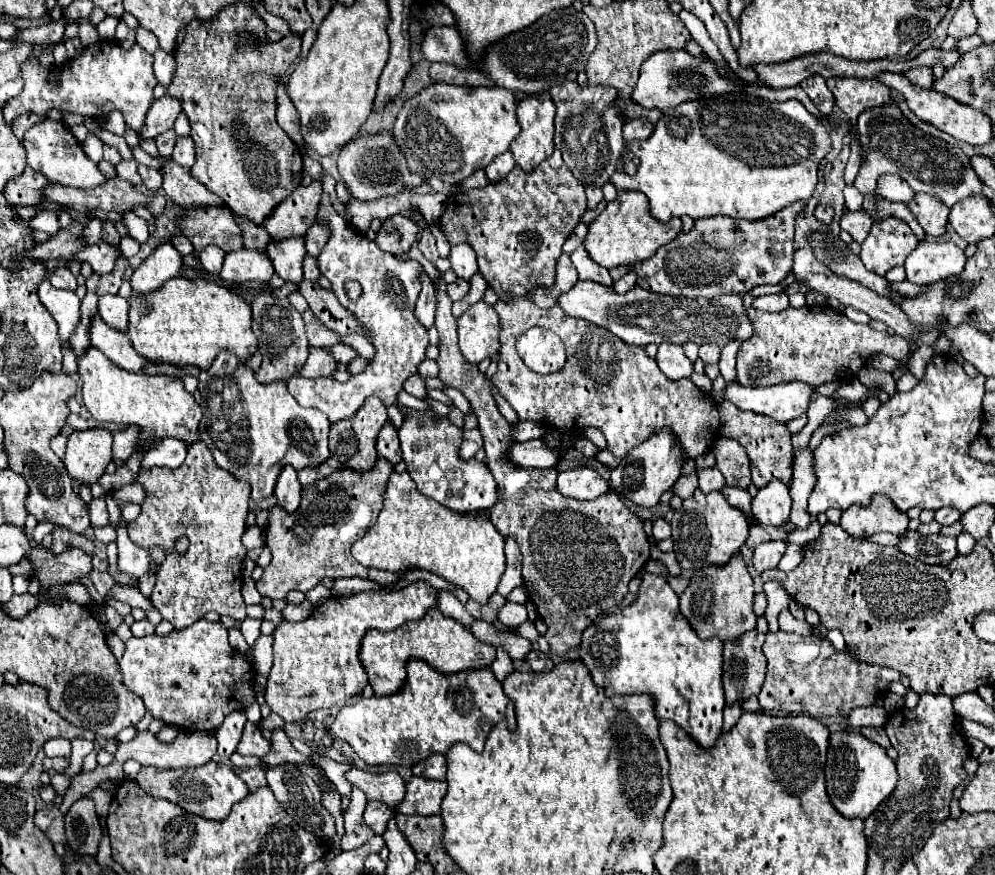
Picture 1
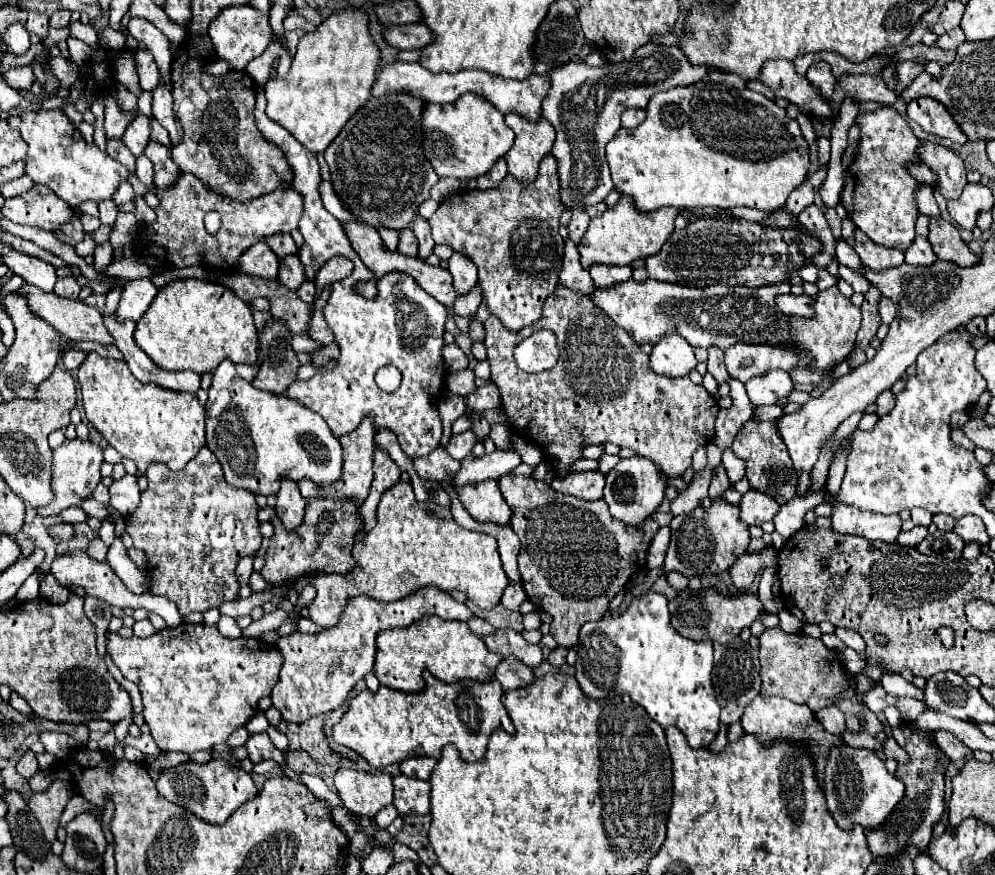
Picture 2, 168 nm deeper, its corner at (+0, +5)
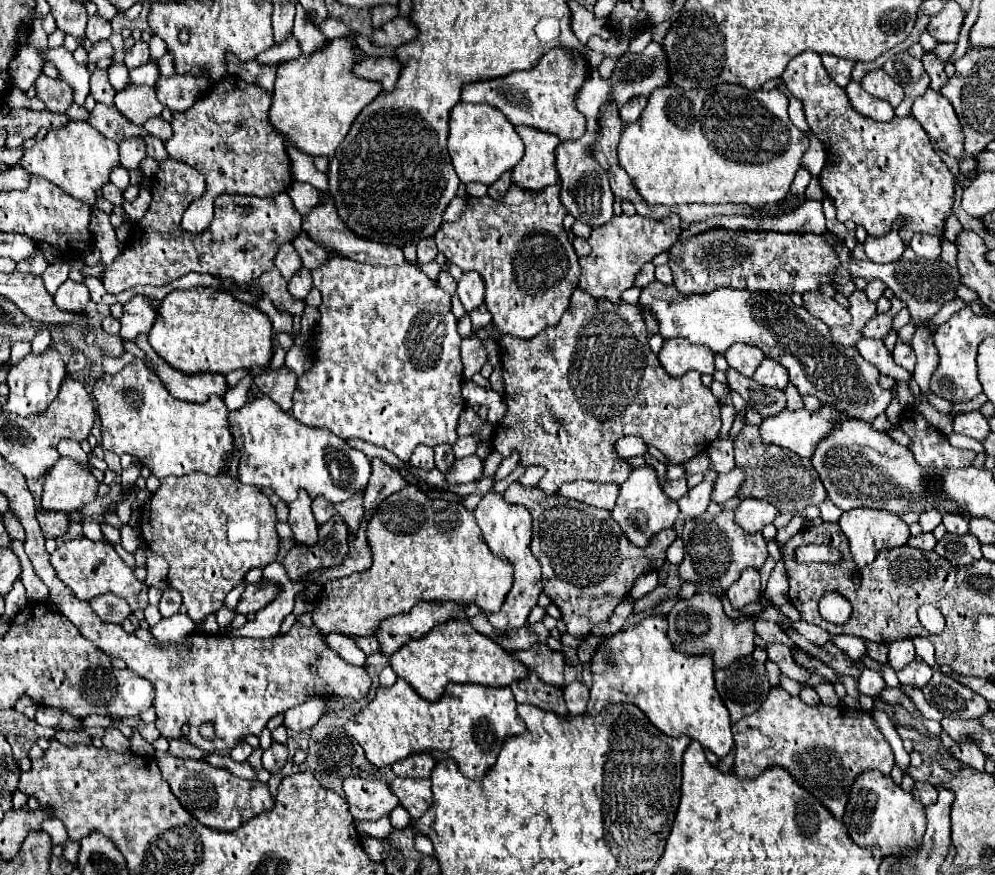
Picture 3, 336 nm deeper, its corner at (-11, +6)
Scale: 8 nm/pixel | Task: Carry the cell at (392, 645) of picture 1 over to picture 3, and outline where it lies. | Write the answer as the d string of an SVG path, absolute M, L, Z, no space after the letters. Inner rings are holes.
M467 621L437 623L425 637L407 641L391 657L391 669L397 677L405 679L421 697L437 701L447 683L477 683L489 687L507 687L519 677L527 675L527 667L515 655L505 653L489 637L481 637Z

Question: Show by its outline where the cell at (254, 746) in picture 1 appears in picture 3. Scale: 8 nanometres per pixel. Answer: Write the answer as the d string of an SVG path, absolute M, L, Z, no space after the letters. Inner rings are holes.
M271 743L271 747L263 753L263 767L269 773L277 773L287 761L287 747L283 743Z

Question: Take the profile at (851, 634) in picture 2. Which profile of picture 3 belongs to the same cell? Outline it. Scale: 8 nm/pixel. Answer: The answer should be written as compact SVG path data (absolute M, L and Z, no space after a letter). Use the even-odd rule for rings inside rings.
M911 639L893 641L887 645L887 659L893 671L901 671L907 663L915 659L915 645Z

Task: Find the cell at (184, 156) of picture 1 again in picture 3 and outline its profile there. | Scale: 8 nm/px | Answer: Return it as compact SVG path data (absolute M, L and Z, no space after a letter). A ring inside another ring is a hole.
M175 75L175 77L161 77L157 81L157 99L171 111L171 113L185 113L201 93L205 93L211 85L211 79L201 75Z

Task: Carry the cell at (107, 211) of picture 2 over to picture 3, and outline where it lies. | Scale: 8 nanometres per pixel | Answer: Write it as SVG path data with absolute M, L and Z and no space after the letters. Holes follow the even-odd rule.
M107 183L105 189L101 189L101 191L103 191L103 197L105 197L107 201L111 201L113 205L123 205L123 203L125 203L123 193L121 193L113 183Z

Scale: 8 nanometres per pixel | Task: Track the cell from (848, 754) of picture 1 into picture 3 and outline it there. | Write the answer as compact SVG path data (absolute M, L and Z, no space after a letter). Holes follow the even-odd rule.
M867 769L857 777L857 781L853 781L843 823L851 839L859 847L879 845L883 851L883 857L887 857L887 855L897 855L905 847L919 843L925 833L927 819L925 819L925 807L921 805L921 801L915 799L913 793L897 785L891 779L891 775L883 775L877 769Z

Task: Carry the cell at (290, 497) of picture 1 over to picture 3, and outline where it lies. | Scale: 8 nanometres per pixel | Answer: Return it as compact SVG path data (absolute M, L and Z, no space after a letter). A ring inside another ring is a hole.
M301 489L297 499L289 503L289 525L293 529L293 539L297 543L315 545L317 541L317 521L311 511L311 499Z

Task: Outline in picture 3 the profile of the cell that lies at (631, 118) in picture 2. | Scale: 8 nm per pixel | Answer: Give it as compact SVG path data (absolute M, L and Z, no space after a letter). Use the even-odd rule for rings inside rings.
M635 97L635 99L631 99L629 103L625 103L625 105L619 109L619 117L621 117L623 125L631 125L633 121L639 121L645 105L647 105L647 99L645 99L645 97Z

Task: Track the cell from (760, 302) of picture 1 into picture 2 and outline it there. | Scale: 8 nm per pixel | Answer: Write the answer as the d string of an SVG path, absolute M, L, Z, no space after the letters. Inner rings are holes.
M780 294L780 296L776 296L776 304L778 304L778 308L780 308L784 314L788 314L788 316L816 318L814 298L810 298L810 296L806 296L806 294L800 294L800 296Z

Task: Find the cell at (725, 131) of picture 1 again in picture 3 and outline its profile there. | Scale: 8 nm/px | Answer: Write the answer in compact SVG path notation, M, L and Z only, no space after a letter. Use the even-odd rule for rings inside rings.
M723 83L709 89L699 87L689 91L673 85L657 89L649 97L641 119L623 129L617 155L621 167L627 171L633 185L649 205L661 203L669 207L681 203L745 203L761 207L767 203L777 203L789 193L791 181L801 167L801 159L807 149L809 139L789 121L785 95L775 89L751 91L741 85ZM773 127L779 139L775 139L773 145L763 145L765 133L773 133Z

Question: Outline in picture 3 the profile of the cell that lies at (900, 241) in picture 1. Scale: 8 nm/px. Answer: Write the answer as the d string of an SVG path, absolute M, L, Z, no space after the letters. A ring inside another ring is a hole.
M803 51L801 55L793 57L791 63L785 67L781 79L785 81L793 97L803 101L811 131L825 145L827 153L835 157L831 165L823 167L819 181L827 197L835 201L839 221L853 221L855 225L865 227L869 235L881 237L891 231L893 223L899 217L903 217L905 223L899 227L899 237L905 245L909 245L915 233L929 233L937 237L943 235L943 221L951 213L955 201L955 177L947 169L939 153L933 149L925 129L913 117L893 117L891 121L881 123L857 113L851 107L845 89L827 75L821 57L813 51Z

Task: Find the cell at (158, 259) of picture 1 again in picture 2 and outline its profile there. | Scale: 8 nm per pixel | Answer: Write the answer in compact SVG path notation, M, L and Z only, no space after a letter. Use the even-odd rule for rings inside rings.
M148 278L130 280L124 286L118 308L116 308L118 322L124 322L124 320L138 322L142 318L142 314L148 310L150 302L154 300L156 294L158 294L158 290L154 288L154 284Z

